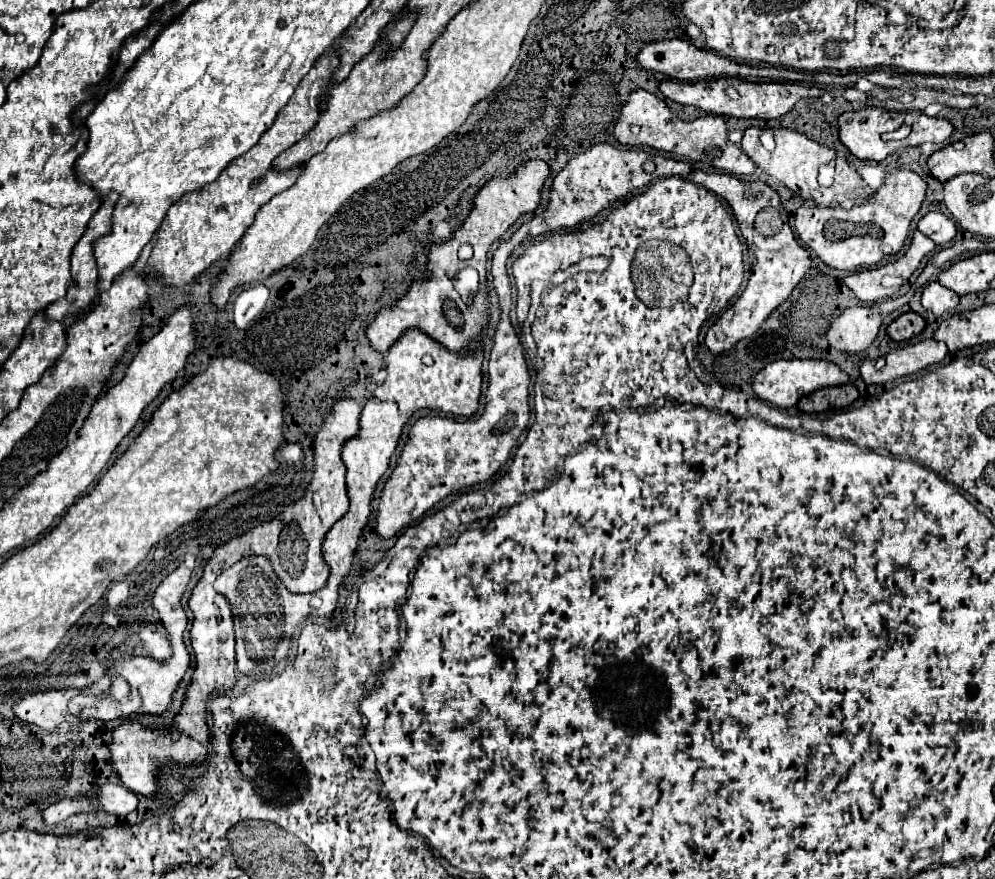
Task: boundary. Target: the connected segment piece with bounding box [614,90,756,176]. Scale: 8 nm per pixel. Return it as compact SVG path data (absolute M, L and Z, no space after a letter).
M634 90L628 96L628 102L624 104L620 118L614 126L614 136L624 146L650 146L662 152L672 152L734 176L752 174L756 168L756 164L742 152L742 148L728 140L726 122L722 116L702 116L692 122L680 120L670 112L664 100L656 98L646 90Z

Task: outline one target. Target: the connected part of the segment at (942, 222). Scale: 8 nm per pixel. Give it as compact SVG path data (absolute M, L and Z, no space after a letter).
M928 212L918 220L918 230L928 236L936 246L944 246L956 236L956 224L940 212Z

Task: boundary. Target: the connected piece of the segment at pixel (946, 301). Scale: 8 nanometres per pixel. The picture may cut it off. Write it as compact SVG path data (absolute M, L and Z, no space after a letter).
M930 282L922 292L922 306L936 316L942 316L948 310L954 310L958 306L958 296L944 288L940 282Z

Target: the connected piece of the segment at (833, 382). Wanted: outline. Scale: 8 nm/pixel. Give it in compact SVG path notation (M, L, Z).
M774 360L754 376L752 390L758 394L758 398L778 408L790 408L804 394L810 394L826 386L840 386L846 382L848 382L848 374L828 360Z

